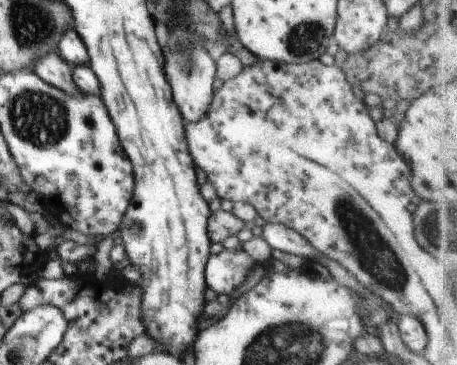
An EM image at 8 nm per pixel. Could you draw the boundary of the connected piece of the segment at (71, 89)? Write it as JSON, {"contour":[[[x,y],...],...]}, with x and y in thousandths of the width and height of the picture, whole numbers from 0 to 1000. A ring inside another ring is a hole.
{"contour":[[[109,142],[74,175],[72,197],[103,230],[144,252],[144,258],[182,258],[158,219],[155,186],[158,181],[123,142]]]}

